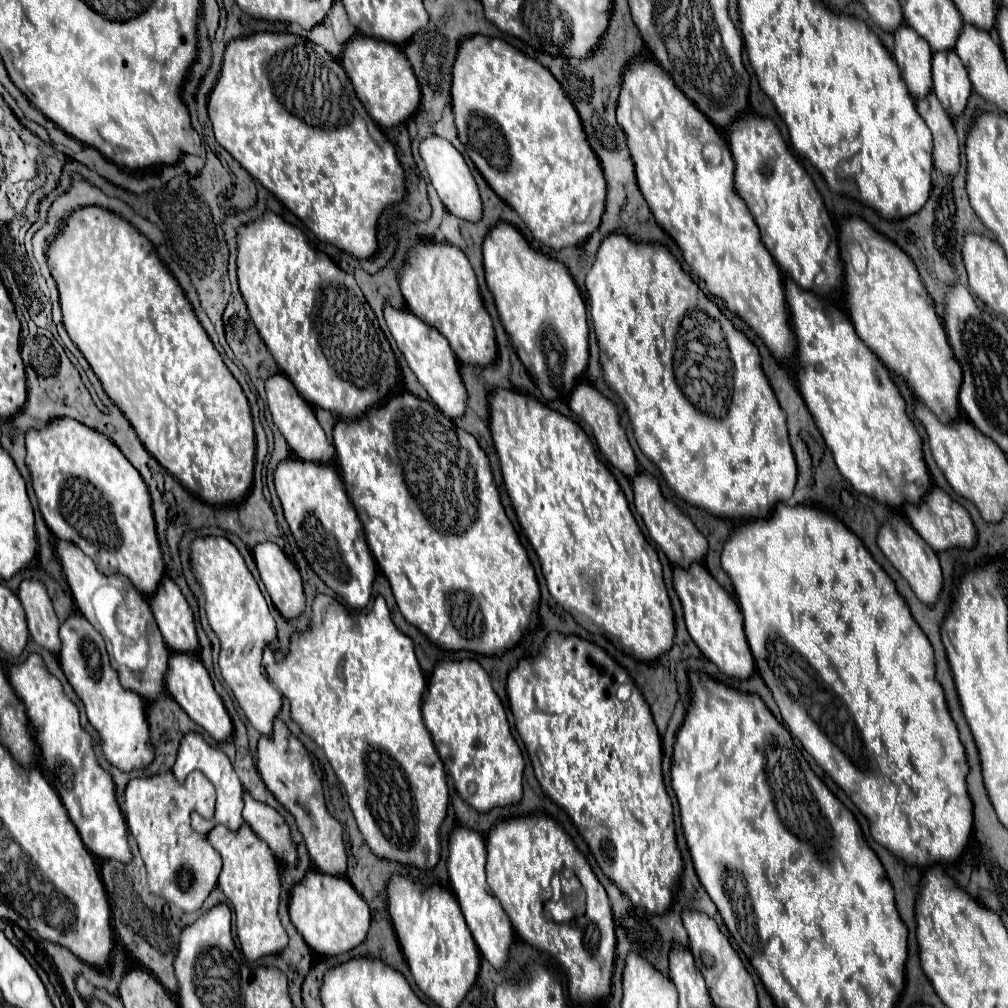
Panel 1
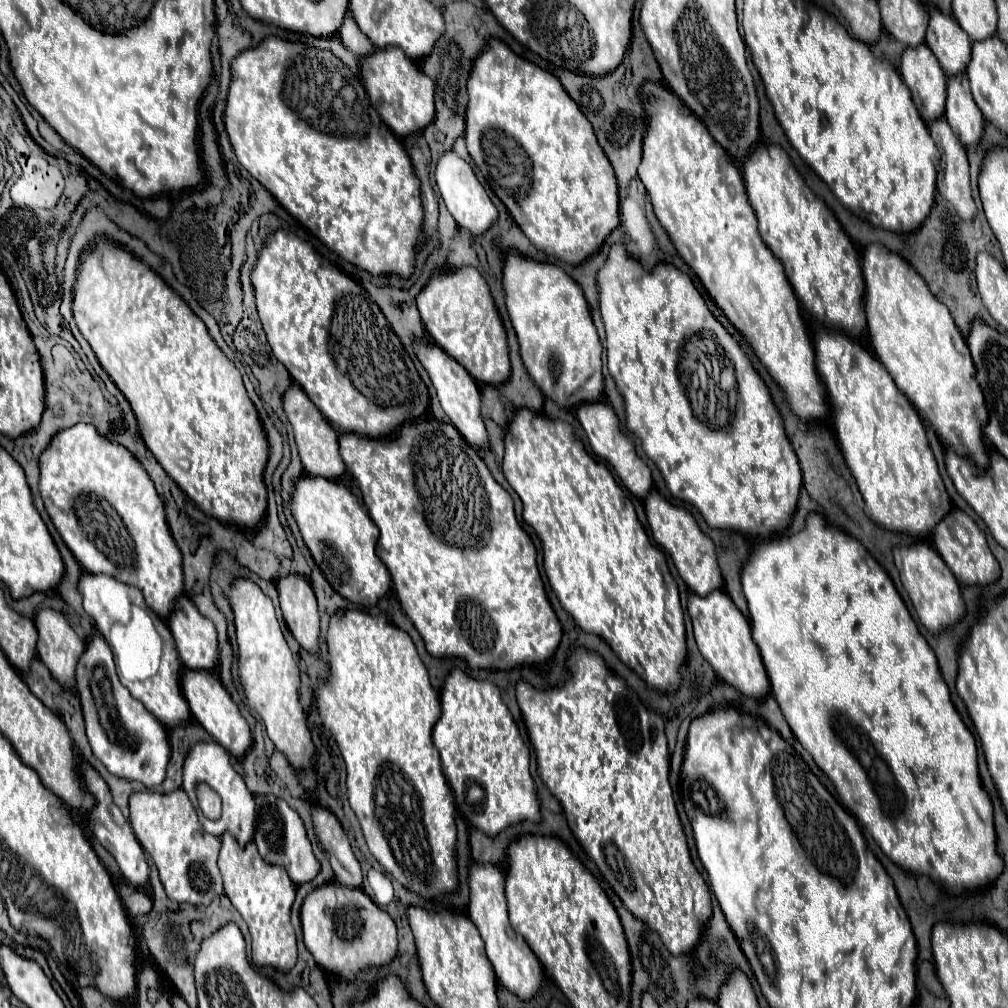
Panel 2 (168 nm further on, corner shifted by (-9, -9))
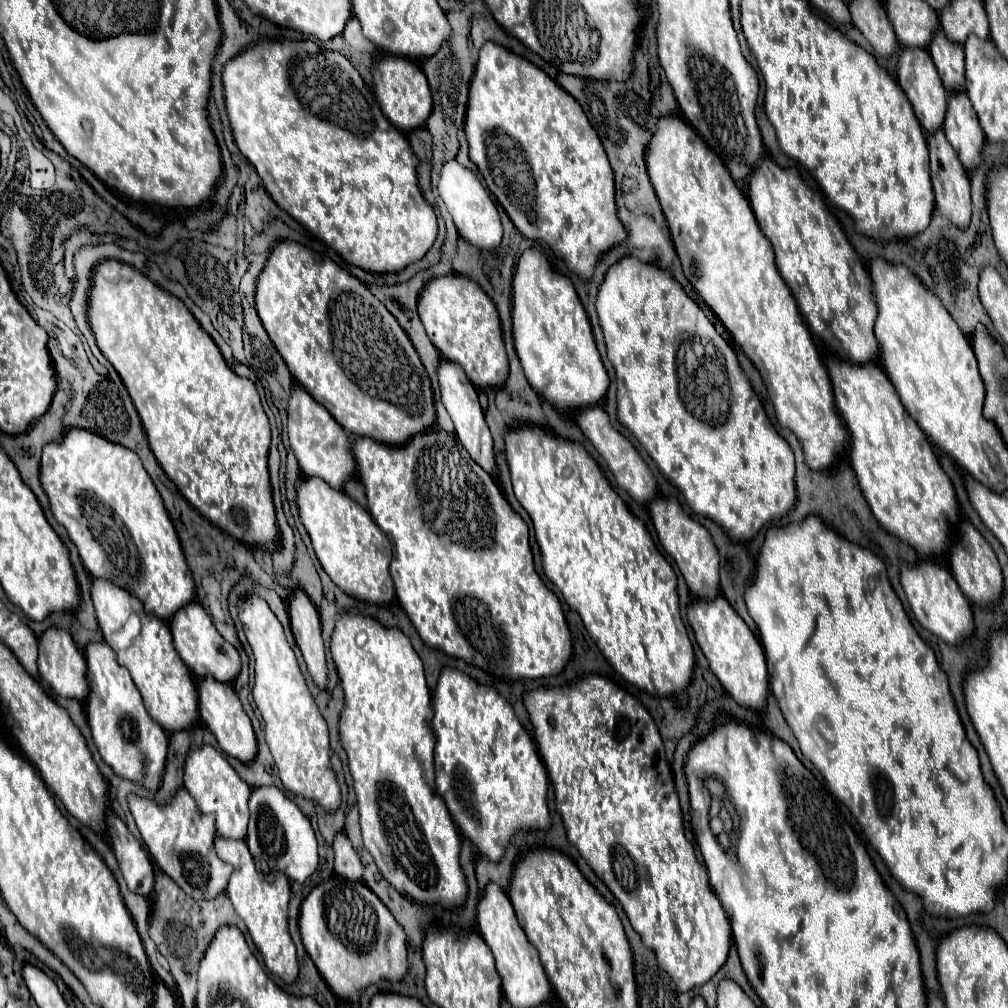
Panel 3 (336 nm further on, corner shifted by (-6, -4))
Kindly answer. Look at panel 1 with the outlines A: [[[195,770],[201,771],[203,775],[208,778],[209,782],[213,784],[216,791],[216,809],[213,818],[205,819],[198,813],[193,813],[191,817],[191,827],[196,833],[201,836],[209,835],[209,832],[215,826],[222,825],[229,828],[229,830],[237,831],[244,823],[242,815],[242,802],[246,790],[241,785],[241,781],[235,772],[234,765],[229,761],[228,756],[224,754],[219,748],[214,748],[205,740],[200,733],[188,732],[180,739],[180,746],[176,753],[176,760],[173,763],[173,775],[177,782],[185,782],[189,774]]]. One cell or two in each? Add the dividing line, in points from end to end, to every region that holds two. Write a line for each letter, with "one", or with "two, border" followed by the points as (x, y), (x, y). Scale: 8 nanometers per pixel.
A: one

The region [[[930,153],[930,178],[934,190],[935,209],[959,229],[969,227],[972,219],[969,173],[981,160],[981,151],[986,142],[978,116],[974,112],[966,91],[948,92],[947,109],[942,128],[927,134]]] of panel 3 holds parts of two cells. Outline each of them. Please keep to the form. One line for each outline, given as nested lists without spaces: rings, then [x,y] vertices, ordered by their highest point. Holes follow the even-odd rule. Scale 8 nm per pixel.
[[[965,90],[948,92],[942,130],[967,173],[971,173],[980,163],[986,137]]]
[[[942,128],[927,134],[928,150],[930,153],[930,178],[934,190],[935,209],[943,217],[950,220],[959,229],[969,227],[972,219],[972,200],[970,195],[969,174],[958,159],[957,152],[949,144]]]

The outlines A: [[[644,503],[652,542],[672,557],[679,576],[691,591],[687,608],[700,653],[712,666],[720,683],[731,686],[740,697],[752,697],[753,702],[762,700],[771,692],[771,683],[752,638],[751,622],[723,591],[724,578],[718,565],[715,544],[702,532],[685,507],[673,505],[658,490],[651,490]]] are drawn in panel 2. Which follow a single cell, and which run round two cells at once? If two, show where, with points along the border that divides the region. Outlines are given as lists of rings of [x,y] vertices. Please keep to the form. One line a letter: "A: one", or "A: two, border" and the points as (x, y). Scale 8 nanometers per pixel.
A: two, border (722, 590), (714, 589), (703, 596), (691, 592)

